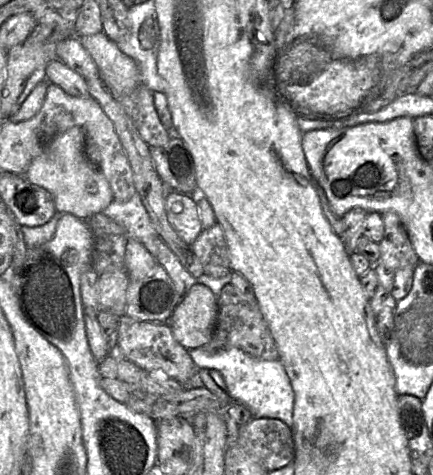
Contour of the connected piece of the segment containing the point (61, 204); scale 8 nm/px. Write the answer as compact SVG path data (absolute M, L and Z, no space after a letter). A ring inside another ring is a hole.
M79 126L71 127L47 141L42 152L31 161L25 172L30 182L42 186L51 193L57 212L71 213L82 219L86 219L93 214L103 211L113 201L113 192L109 182L105 176L88 161L84 149L84 130Z

